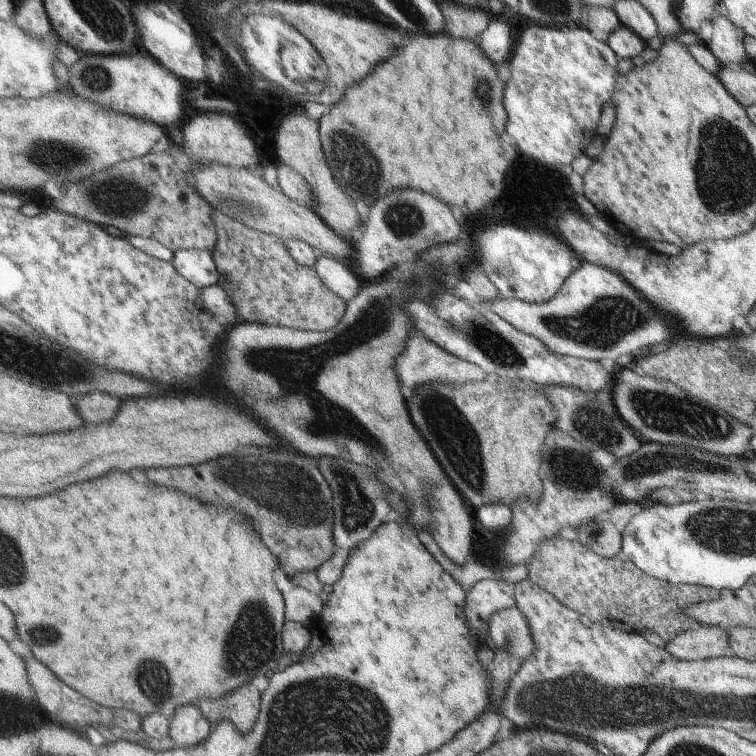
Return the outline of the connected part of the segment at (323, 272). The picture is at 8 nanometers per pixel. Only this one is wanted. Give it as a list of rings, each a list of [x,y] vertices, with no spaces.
[[[318,253],[314,268],[324,284],[345,302],[351,301],[351,298],[358,294],[361,279],[354,276],[354,272],[348,266],[338,262],[334,257]]]

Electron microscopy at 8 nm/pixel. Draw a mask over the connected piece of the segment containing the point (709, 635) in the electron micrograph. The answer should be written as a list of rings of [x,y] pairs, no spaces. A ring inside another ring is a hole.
[[[700,625],[674,637],[666,648],[677,659],[702,661],[731,655],[728,628]]]

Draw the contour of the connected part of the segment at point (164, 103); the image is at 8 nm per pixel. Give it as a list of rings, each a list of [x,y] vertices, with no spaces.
[[[82,54],[80,60],[68,69],[68,88],[79,97],[127,115],[151,120],[166,130],[176,120],[182,125],[184,86],[174,72],[154,57]]]

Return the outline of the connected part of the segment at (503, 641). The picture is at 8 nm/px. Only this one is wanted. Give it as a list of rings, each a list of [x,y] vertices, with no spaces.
[[[515,604],[497,613],[492,613],[488,621],[489,635],[495,642],[498,649],[504,649],[514,660],[517,666],[523,663],[533,652],[533,640],[531,639],[531,632],[528,628],[528,622],[525,616],[519,611],[519,607]]]

